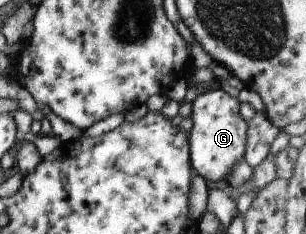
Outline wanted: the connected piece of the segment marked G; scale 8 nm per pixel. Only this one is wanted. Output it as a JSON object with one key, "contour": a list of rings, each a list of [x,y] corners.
{"contour":[[[220,87],[216,90],[207,90],[190,102],[190,116],[192,119],[192,127],[188,134],[190,166],[191,169],[195,170],[196,174],[208,182],[226,181],[230,169],[236,163],[244,160],[244,151],[250,139],[246,136],[246,122],[239,114],[239,103],[235,97],[228,95]]]}

